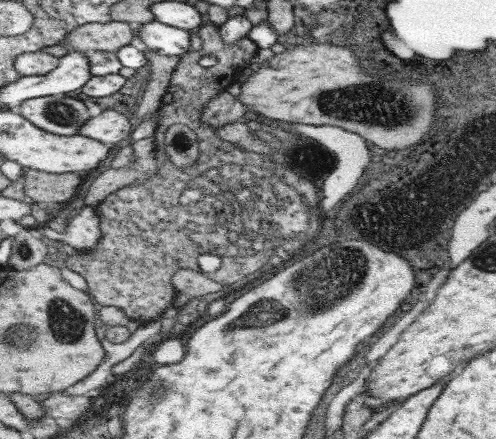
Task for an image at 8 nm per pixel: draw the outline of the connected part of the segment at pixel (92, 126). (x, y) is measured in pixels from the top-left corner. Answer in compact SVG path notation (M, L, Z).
M107 109L85 122L78 134L113 146L117 142L131 138L133 132L133 124L124 113Z

